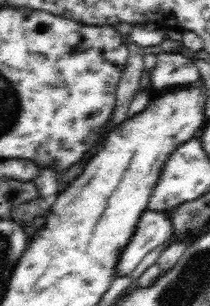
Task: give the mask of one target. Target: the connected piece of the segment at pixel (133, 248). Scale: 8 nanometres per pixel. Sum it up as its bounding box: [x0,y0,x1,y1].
[115,211,173,278]

